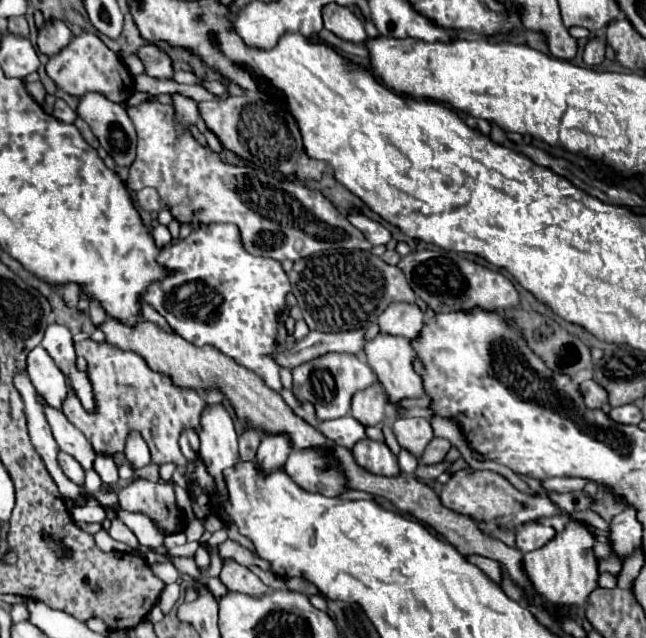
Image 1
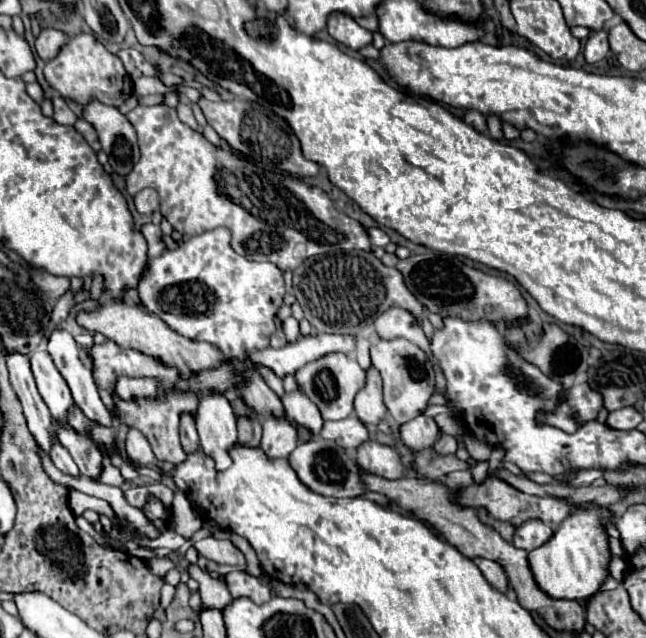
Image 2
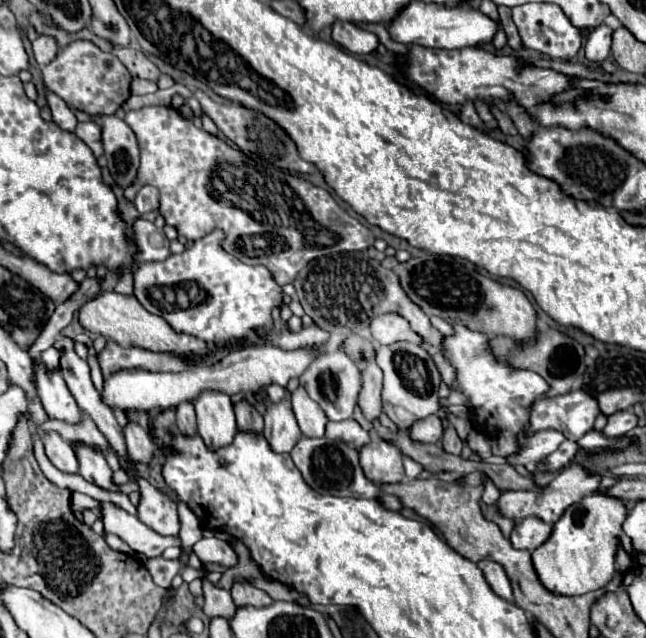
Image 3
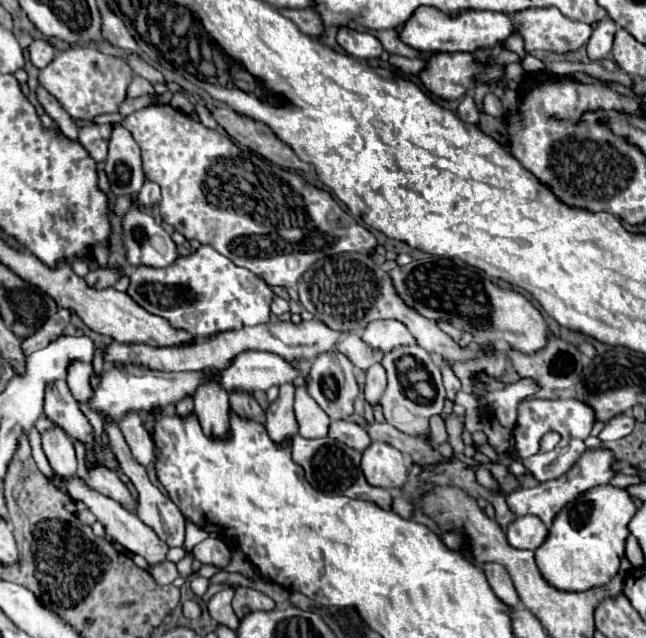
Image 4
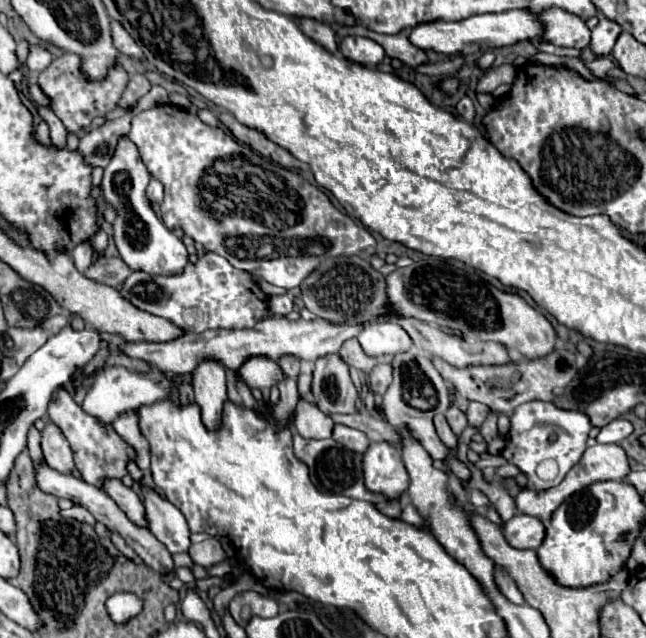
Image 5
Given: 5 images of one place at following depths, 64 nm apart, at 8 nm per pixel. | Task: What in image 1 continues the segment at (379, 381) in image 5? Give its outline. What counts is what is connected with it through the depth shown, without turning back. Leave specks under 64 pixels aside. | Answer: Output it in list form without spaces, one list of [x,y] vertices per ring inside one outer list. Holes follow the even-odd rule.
[[[376,382],[352,396],[350,414],[364,426],[376,426],[386,414],[386,396],[382,386]]]

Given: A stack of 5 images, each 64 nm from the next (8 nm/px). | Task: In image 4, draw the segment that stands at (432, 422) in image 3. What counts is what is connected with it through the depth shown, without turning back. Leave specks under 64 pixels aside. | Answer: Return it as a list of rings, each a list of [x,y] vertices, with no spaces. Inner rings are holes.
[[[432,416],[430,418],[430,442],[434,446],[446,442],[446,428],[444,428],[444,420],[440,416]]]

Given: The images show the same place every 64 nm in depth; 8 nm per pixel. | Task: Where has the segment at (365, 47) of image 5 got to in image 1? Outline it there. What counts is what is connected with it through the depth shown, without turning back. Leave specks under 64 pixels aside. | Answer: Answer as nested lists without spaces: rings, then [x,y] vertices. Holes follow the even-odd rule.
[[[326,4],[326,8],[322,8],[322,18],[324,28],[328,28],[340,38],[346,38],[356,44],[362,44],[368,38],[362,22],[352,8],[342,8],[340,4]]]

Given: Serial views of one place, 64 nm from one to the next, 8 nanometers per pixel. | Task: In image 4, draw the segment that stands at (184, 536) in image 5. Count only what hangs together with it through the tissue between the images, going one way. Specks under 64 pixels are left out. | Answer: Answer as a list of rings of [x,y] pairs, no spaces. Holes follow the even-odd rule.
[[[98,412],[98,414],[100,414],[100,418],[102,418],[102,422],[104,422],[104,432],[106,432],[106,436],[108,436],[108,446],[114,450],[114,456],[116,456],[116,460],[118,460],[118,464],[120,464],[120,470],[132,480],[132,484],[136,486],[136,490],[138,490],[138,494],[140,494],[140,496],[138,496],[136,516],[138,516],[146,526],[150,526],[150,528],[158,534],[160,540],[168,542],[168,546],[182,546],[182,542],[184,542],[184,516],[182,516],[182,512],[178,510],[178,506],[176,506],[166,494],[162,494],[162,492],[148,480],[148,474],[146,474],[144,466],[140,466],[140,464],[132,458],[130,448],[128,448],[128,444],[124,442],[124,436],[122,436],[122,432],[120,432],[120,428],[118,428],[118,422],[106,420],[106,418],[102,416],[102,412]]]

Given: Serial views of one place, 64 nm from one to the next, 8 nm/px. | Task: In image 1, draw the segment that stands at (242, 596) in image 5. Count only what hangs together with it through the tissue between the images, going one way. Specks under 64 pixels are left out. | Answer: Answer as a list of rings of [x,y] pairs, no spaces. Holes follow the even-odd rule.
[[[230,558],[222,562],[222,572],[218,578],[232,592],[242,592],[250,596],[262,596],[268,592],[268,586],[250,568],[240,566]]]

